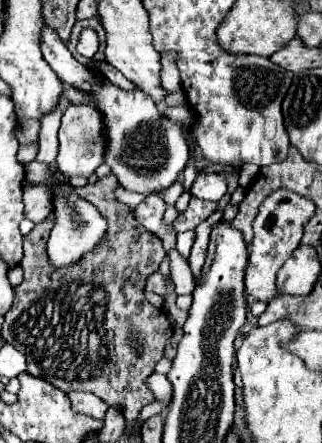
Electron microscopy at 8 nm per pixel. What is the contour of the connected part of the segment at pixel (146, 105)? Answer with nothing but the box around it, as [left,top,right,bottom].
[40,26,188,192]

